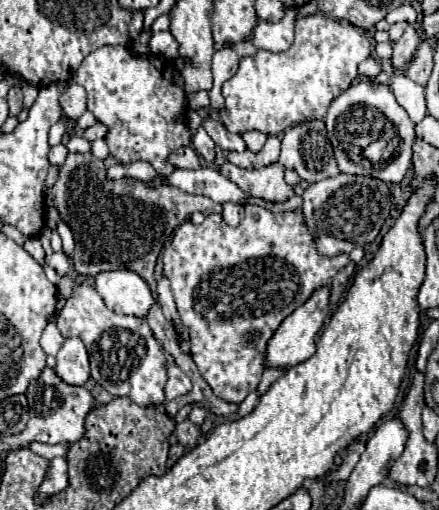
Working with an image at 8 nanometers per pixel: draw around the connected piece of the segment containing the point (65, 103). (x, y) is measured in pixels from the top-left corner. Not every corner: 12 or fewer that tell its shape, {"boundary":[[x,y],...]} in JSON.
{"boundary":[[72,81],[62,93],[64,115],[76,119],[86,111],[86,91]]}

